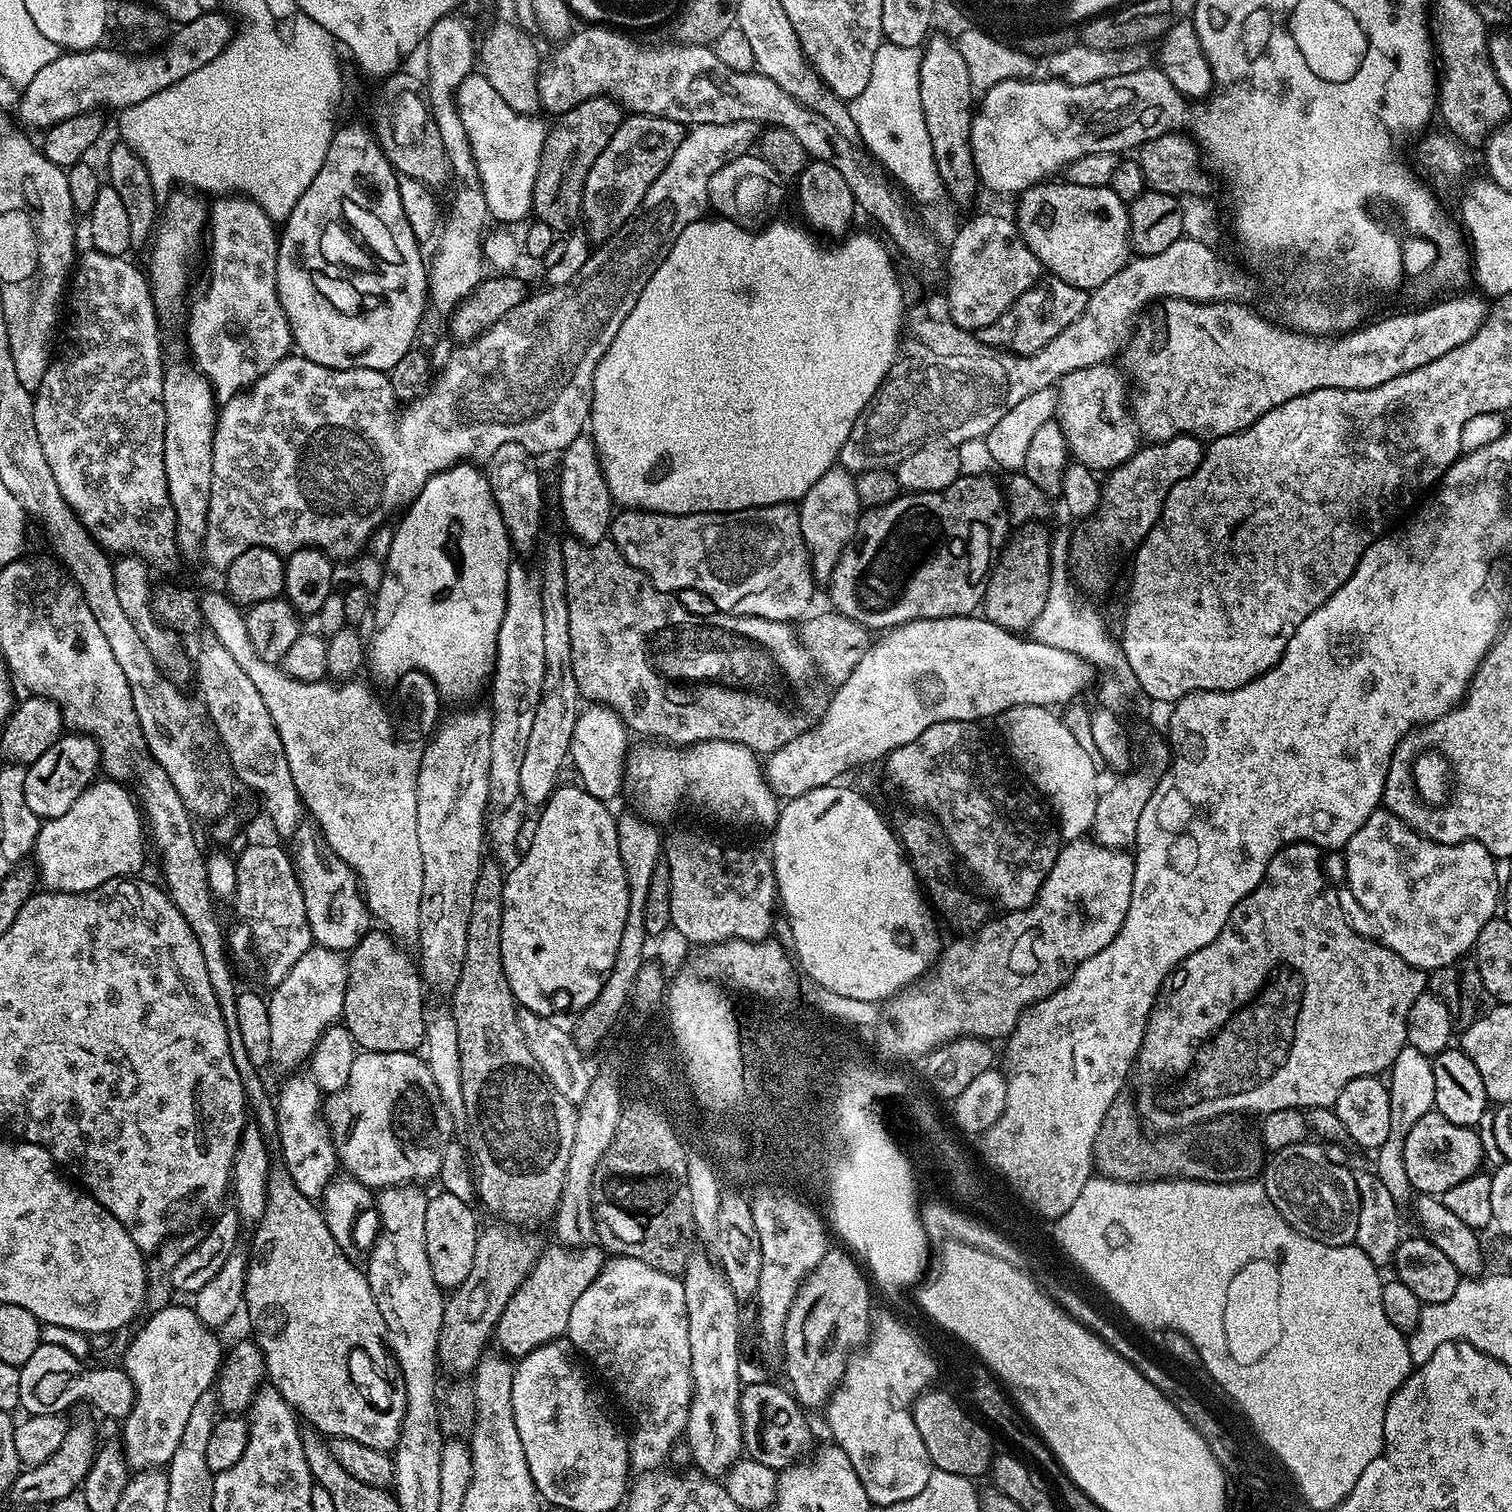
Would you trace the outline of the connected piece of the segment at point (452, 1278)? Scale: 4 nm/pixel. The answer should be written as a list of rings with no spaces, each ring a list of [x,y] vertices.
[[[443,1190],[437,1191],[437,1196],[434,1195],[429,1199],[426,1206],[426,1222],[424,1223],[424,1241],[426,1242],[426,1258],[428,1259],[428,1269],[432,1275],[432,1280],[440,1287],[441,1290],[455,1290],[460,1283],[466,1278],[466,1274],[470,1274],[470,1266],[472,1265],[472,1258],[474,1256],[474,1246],[476,1245],[476,1233],[478,1231],[478,1223],[476,1224],[476,1216],[472,1213],[473,1205],[469,1201],[462,1198],[454,1198],[454,1194],[445,1192]]]

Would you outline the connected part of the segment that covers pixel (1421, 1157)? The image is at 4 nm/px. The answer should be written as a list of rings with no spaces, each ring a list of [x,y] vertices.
[[[1435,1110],[1428,1112],[1406,1134],[1405,1166],[1406,1174],[1417,1193],[1429,1196],[1440,1196],[1450,1186],[1458,1186],[1466,1178],[1470,1178],[1481,1167],[1480,1140],[1477,1133],[1470,1128],[1454,1126],[1444,1115]]]

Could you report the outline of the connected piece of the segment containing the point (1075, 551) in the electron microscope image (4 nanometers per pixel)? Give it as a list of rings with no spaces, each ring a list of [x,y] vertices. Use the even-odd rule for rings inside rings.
[[[1179,436],[1173,440],[1152,442],[1141,447],[1131,460],[1119,464],[1107,473],[1100,489],[1100,505],[1096,507],[1095,512],[1087,521],[1088,528],[1082,529],[1080,536],[1079,532],[1073,535],[1071,543],[1071,575],[1085,593],[1103,590],[1108,578],[1108,563],[1111,562],[1112,556],[1120,556],[1123,552],[1135,553],[1140,543],[1146,538],[1148,531],[1156,525],[1156,520],[1160,517],[1160,511],[1163,510],[1172,487],[1178,481],[1185,480],[1190,474],[1194,474],[1196,467],[1204,461],[1205,451],[1205,445],[1194,436]]]

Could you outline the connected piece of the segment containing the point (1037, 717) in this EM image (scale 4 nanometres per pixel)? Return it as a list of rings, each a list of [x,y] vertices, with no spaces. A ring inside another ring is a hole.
[[[1014,706],[998,717],[1000,736],[1013,762],[1033,784],[1031,787],[1043,797],[1051,811],[1052,808],[1056,811],[1059,835],[1065,841],[1078,840],[1091,833],[1092,824],[1098,819],[1097,761],[1082,750],[1063,718],[1052,712],[1055,711],[1048,706]]]

